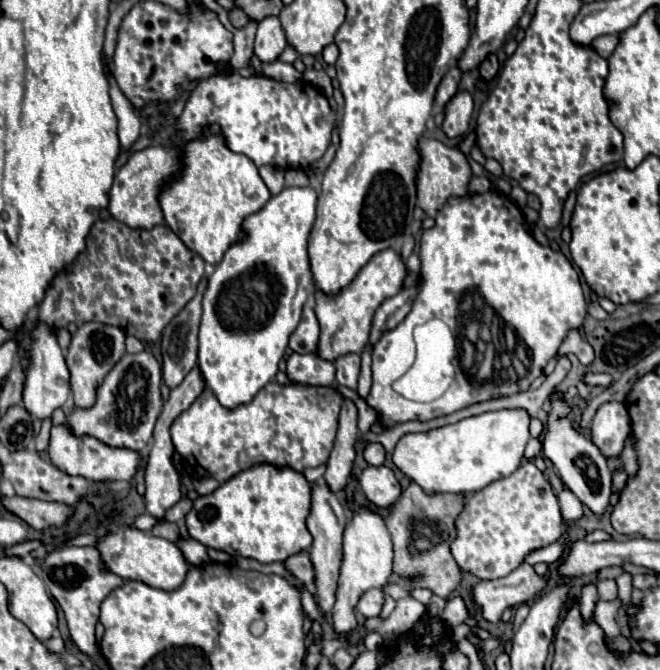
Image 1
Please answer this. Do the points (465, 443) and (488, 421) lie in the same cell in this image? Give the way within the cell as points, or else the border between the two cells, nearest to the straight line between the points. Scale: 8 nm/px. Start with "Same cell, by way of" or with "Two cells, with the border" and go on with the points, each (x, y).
Same cell, by way of (480, 436)

